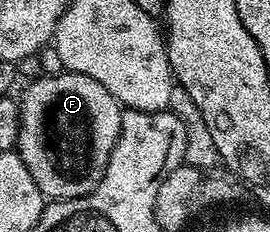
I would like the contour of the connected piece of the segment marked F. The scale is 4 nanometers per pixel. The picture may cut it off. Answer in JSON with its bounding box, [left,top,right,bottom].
[17,70,124,201]

